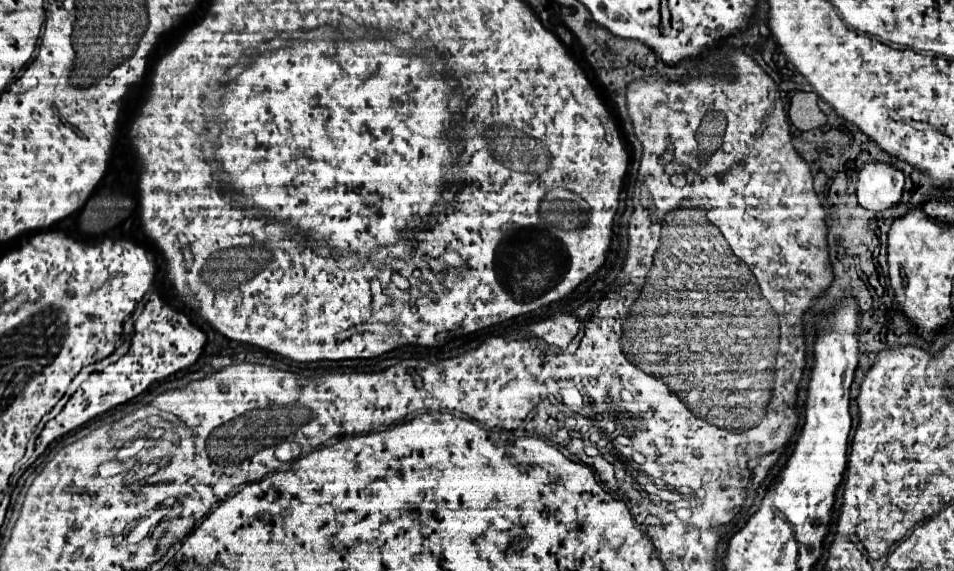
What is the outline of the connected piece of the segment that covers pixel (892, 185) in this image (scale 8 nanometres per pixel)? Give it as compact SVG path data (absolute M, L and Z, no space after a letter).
M867 162L859 170L857 202L873 212L881 212L901 200L905 176L893 164Z

